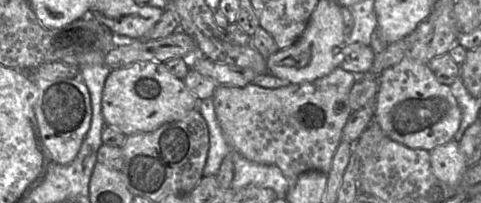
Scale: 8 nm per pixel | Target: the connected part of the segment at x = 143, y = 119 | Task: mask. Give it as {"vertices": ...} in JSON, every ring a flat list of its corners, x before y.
{"vertices":[[146,61,110,71,103,89,101,107,106,126,111,126,125,136,130,136,153,132,166,123,180,120,196,109,198,103,199,100,188,90,184,81,170,73,165,63]]}

